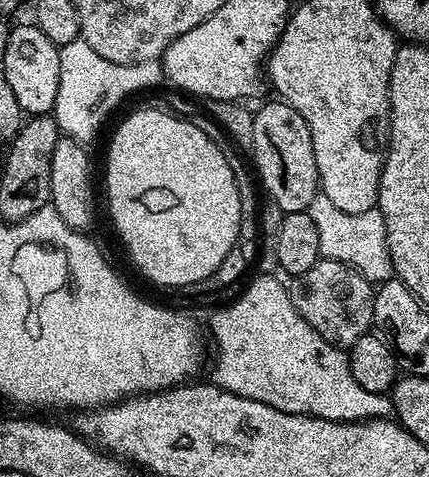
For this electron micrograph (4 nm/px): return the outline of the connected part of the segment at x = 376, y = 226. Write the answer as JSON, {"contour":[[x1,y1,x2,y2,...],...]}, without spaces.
{"contour":[[320,191,313,197,307,213,319,232,320,251,325,260,352,266,374,285,393,276,387,247,387,229,384,227,383,213,377,207,360,212,359,215,349,215,348,212,333,206,332,201]]}

